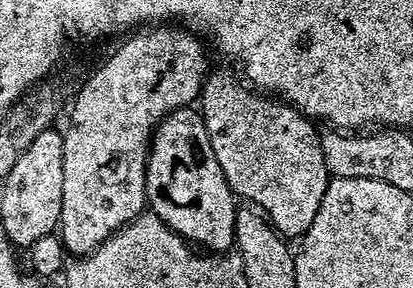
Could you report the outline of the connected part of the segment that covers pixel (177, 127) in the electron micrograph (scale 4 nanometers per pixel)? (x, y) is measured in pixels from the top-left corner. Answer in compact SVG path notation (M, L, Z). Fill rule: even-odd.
M181 107L179 111L173 111L171 115L166 116L160 124L160 129L155 130L152 140L152 153L146 158L146 202L152 205L152 213L160 217L166 225L173 229L176 234L183 236L187 243L199 245L203 243L205 250L210 253L226 253L226 251L235 246L234 242L234 212L236 210L236 196L234 190L228 185L224 173L218 170L216 153L212 153L210 142L208 141L208 129L202 124L201 114L195 113L190 107Z

